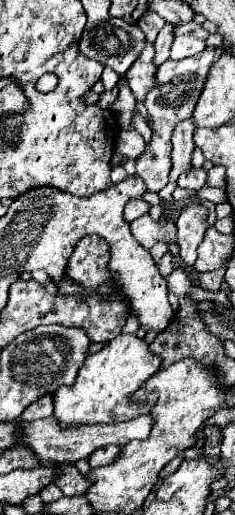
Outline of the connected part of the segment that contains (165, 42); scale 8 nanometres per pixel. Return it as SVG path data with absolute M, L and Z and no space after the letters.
M165 25L155 39L155 65L161 65L169 59L171 41L173 41L173 25Z

